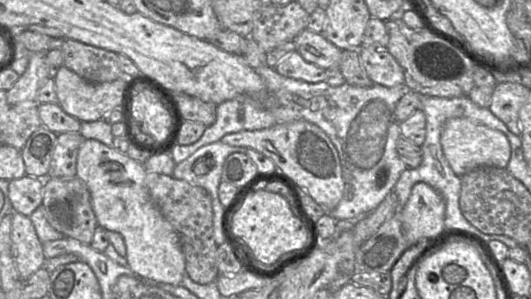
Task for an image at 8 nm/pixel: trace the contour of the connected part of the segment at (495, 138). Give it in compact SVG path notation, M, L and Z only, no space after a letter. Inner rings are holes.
M450 118L445 122L441 145L450 167L459 177L481 166L506 168L511 156L511 146L504 133L467 118Z

